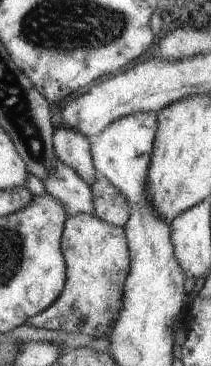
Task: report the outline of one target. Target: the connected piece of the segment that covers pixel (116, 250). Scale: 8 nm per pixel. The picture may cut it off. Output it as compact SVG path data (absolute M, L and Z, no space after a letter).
M75 214L64 222L61 250L66 264L66 282L55 302L25 324L39 329L61 330L69 334L83 334L93 338L107 337L117 322L117 314L123 308L123 288L130 268L130 254L123 227L109 224L96 215Z

